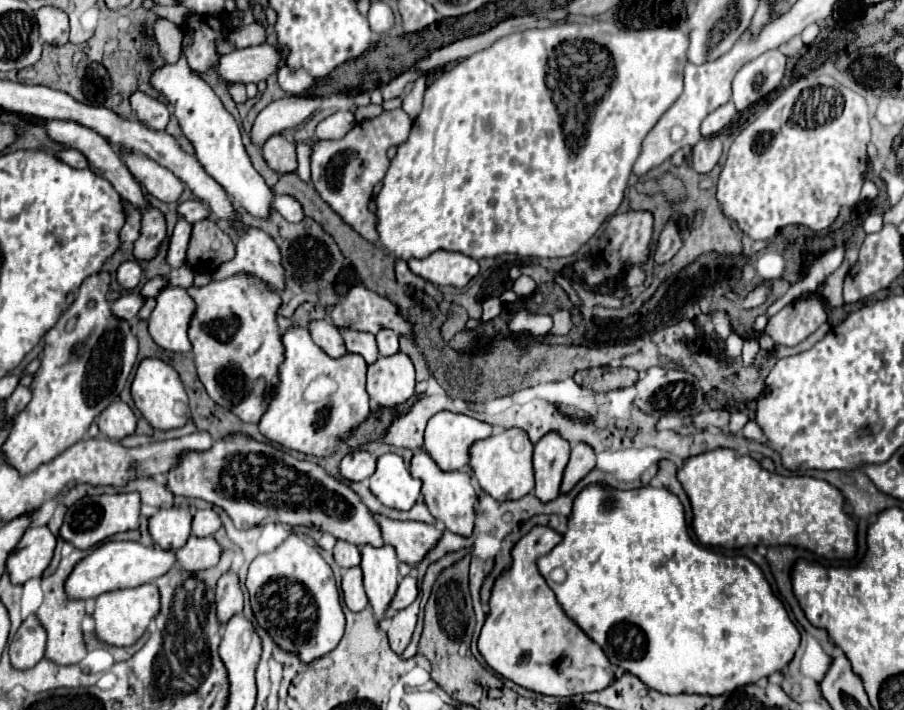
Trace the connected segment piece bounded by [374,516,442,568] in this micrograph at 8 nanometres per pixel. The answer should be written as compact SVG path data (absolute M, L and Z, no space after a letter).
M374 516L382 528L386 544L394 546L398 558L416 568L424 556L436 548L442 538L442 528L424 522L400 522L384 516Z

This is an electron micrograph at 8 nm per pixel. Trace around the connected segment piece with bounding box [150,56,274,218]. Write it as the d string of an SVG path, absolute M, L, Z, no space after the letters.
M180 56L176 64L164 64L156 68L150 76L150 86L158 90L172 106L174 116L178 118L184 136L192 142L196 150L196 158L198 162L202 162L206 174L210 174L236 200L236 204L246 208L252 216L266 218L274 194L266 186L262 176L254 170L236 120L224 108L224 104L214 94L214 90L198 74L190 70L184 56Z

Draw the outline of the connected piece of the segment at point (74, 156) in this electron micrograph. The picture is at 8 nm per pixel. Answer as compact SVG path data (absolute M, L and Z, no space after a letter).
M64 150L64 152L58 154L58 158L64 160L66 164L70 164L72 168L86 168L86 166L88 166L88 160L86 160L84 154L78 152L78 150Z

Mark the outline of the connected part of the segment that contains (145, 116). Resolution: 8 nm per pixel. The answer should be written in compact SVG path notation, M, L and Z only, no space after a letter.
M134 92L130 102L132 102L132 108L134 108L136 116L146 126L150 126L152 130L164 130L166 128L166 124L170 120L170 112L168 112L168 106L164 102L152 100L142 92Z

